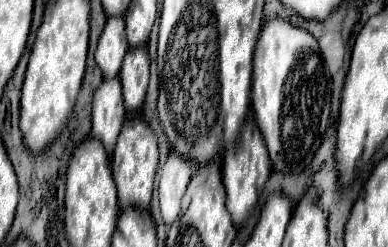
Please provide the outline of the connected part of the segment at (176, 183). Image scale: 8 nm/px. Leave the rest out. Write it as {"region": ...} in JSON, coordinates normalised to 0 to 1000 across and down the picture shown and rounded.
{"region":[[[441,615],[410,713],[410,834],[425,907],[446,907],[466,866],[466,802],[492,721],[487,648]]]}

